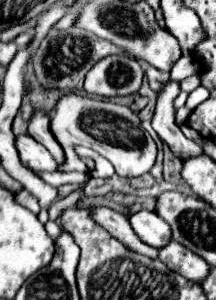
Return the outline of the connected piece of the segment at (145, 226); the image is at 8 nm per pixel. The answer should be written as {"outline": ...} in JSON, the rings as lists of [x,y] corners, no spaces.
{"outline":[[[138,211],[138,213],[130,215],[130,223],[132,223],[136,235],[150,247],[162,249],[164,245],[168,245],[172,241],[172,231],[170,231],[168,223],[164,223],[162,217],[154,211]]]}

